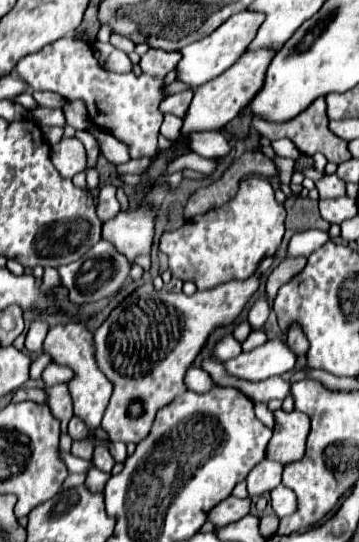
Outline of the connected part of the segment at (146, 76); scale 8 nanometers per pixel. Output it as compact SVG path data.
M62 37L44 49L26 55L20 65L20 77L34 89L34 91L54 91L62 95L66 101L82 99L88 111L90 121L108 131L118 141L128 145L130 157L152 157L156 155L156 141L158 129L162 125L162 111L158 109L164 95L162 79L178 65L180 61L178 51L162 51L162 49L148 49L146 55L140 59L140 75L134 73L112 73L100 67L96 61L90 44L78 41L74 37Z

